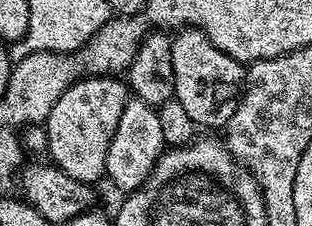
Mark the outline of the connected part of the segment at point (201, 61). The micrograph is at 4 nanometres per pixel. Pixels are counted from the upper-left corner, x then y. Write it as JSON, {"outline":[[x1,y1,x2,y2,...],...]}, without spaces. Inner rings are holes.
{"outline":[[182,29,172,39,172,73,174,99,184,107,191,121,199,128,225,128,236,112,243,94,244,67,238,60,228,57,201,31]]}

